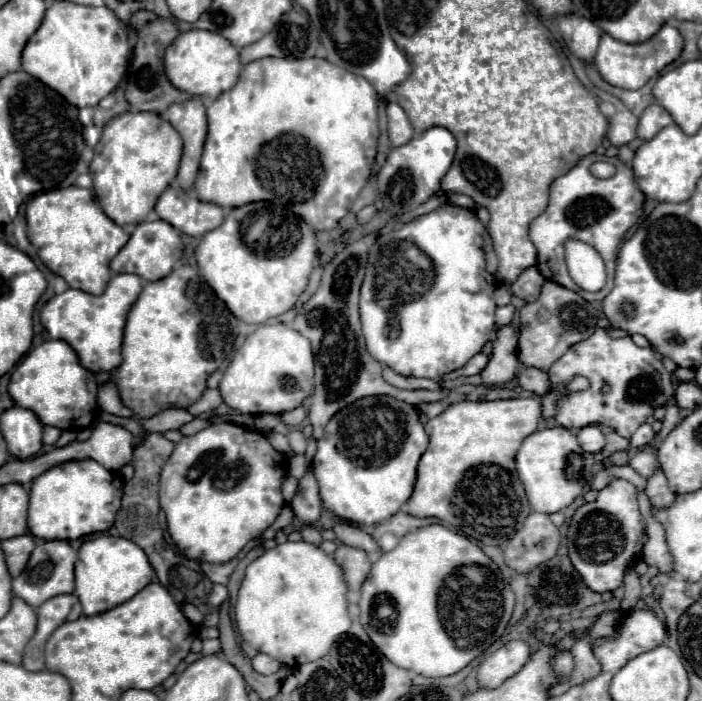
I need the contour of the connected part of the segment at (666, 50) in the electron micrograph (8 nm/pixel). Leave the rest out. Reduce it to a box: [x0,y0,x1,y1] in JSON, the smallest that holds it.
[594,24,682,90]

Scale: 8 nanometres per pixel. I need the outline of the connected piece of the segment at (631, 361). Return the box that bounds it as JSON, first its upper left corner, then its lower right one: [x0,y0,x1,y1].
[548,328,676,438]

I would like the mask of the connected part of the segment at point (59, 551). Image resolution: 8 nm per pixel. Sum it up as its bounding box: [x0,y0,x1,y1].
[12,540,78,608]

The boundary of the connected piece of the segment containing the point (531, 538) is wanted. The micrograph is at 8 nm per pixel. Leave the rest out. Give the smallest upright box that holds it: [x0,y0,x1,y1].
[504,512,560,572]

